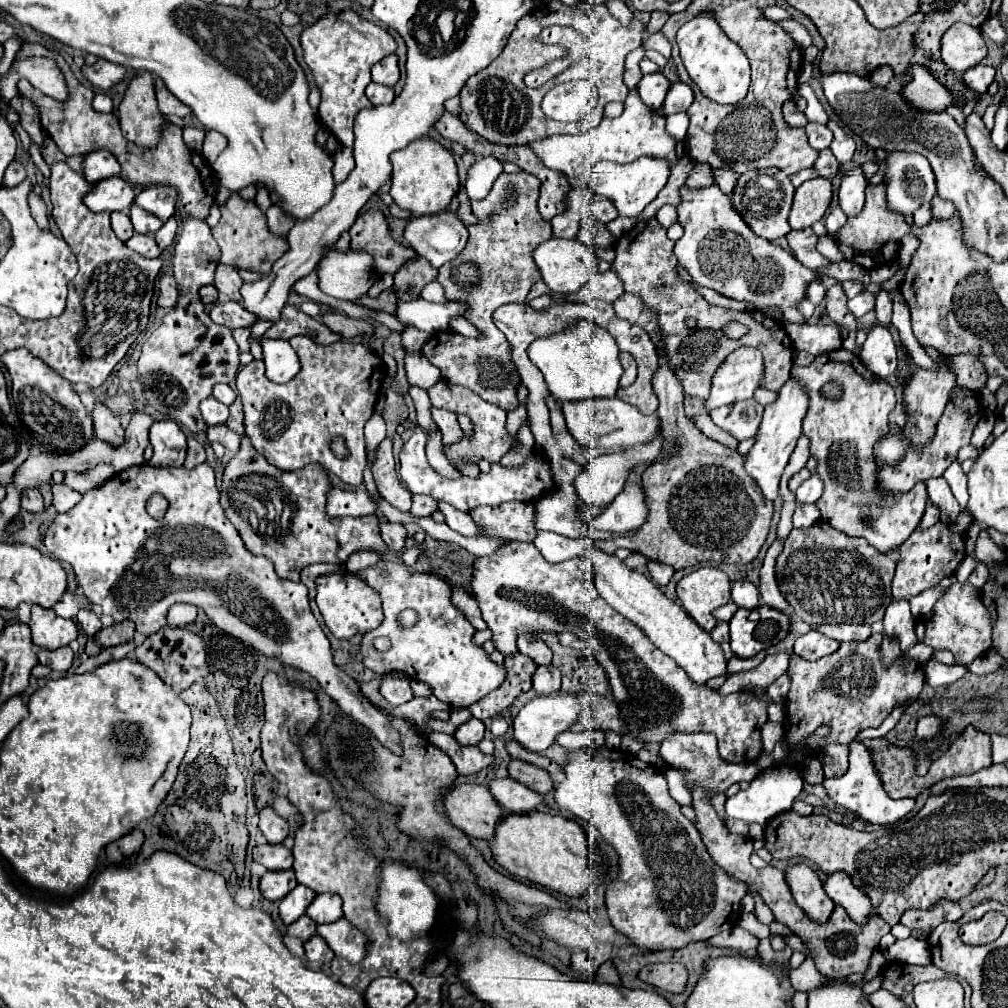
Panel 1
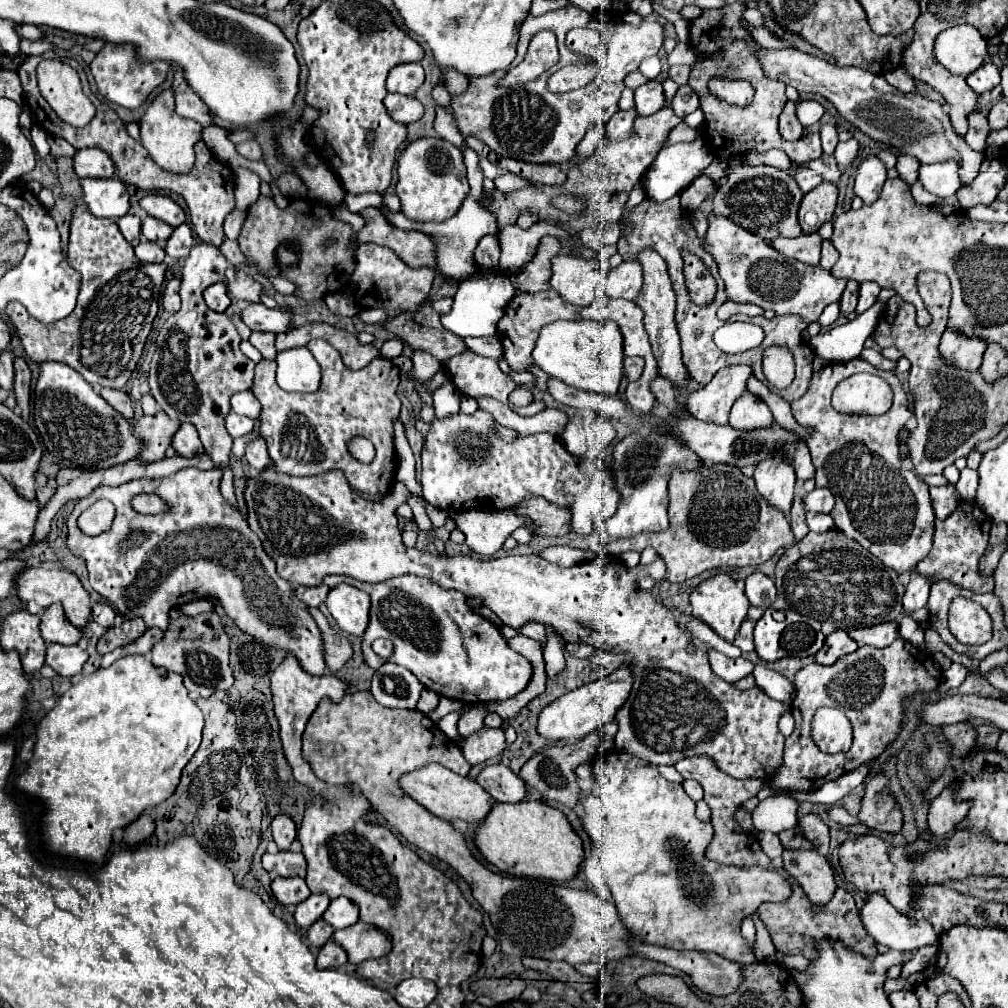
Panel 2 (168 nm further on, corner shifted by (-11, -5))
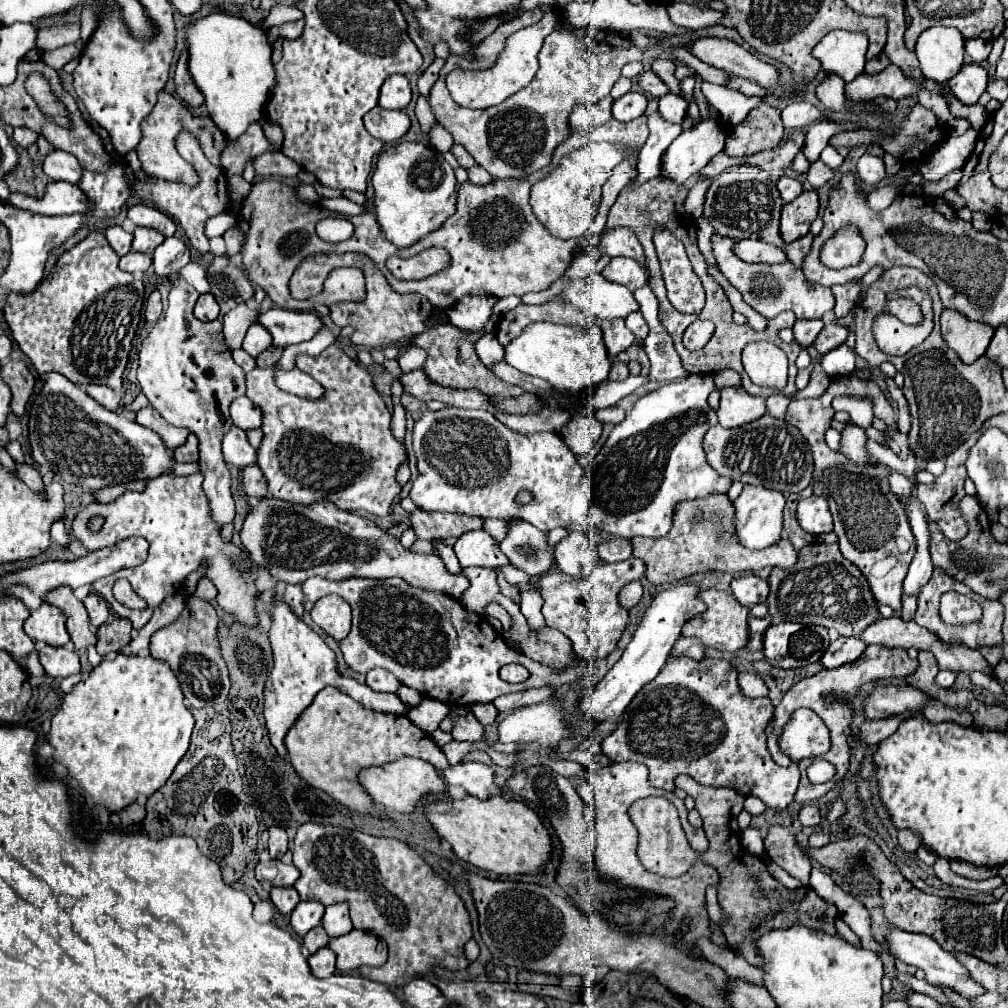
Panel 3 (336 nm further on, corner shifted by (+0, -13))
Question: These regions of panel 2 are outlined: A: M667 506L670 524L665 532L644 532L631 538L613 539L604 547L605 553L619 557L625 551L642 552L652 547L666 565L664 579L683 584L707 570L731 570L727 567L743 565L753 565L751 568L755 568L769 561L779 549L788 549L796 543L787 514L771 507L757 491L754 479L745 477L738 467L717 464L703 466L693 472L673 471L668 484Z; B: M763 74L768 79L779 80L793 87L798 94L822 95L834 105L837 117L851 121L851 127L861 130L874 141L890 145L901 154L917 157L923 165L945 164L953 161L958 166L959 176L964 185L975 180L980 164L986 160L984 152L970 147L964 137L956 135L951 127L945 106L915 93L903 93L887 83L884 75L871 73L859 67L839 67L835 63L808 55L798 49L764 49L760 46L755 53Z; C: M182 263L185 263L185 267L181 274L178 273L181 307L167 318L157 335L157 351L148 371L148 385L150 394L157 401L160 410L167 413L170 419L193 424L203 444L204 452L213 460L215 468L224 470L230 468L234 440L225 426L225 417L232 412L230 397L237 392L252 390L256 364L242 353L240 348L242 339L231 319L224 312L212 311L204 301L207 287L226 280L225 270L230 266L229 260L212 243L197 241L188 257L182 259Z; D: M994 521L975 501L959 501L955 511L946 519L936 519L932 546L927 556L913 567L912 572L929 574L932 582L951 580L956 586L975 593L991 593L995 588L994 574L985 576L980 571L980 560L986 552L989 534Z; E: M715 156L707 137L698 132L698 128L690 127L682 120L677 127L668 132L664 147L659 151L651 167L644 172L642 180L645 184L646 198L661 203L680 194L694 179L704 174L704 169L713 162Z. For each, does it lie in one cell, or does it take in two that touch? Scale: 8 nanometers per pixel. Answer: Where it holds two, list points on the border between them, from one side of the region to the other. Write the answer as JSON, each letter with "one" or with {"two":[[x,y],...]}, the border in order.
{"A":"one","B":"one","C":"one","D":"one","E":{"two":[[702,134],[693,140],[668,143],[664,146]]}}

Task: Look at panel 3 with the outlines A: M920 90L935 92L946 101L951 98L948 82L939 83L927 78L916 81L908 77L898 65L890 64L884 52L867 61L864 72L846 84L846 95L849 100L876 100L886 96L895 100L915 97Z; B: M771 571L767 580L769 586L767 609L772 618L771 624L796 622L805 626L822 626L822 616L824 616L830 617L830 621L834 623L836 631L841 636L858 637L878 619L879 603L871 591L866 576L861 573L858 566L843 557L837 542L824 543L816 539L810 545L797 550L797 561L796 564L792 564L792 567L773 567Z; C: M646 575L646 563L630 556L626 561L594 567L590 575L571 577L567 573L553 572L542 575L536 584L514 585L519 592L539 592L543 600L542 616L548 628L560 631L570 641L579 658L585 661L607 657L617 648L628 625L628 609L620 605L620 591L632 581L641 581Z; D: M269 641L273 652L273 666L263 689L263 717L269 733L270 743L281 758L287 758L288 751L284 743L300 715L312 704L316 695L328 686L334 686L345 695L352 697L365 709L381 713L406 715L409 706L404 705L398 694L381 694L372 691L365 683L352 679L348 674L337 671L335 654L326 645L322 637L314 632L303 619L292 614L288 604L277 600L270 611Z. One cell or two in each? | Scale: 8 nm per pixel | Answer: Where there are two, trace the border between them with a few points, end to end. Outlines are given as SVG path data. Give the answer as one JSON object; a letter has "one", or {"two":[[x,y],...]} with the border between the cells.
{"A":{"two":[[889,64],[875,74],[864,73]]},"B":"one","C":"one","D":"one"}

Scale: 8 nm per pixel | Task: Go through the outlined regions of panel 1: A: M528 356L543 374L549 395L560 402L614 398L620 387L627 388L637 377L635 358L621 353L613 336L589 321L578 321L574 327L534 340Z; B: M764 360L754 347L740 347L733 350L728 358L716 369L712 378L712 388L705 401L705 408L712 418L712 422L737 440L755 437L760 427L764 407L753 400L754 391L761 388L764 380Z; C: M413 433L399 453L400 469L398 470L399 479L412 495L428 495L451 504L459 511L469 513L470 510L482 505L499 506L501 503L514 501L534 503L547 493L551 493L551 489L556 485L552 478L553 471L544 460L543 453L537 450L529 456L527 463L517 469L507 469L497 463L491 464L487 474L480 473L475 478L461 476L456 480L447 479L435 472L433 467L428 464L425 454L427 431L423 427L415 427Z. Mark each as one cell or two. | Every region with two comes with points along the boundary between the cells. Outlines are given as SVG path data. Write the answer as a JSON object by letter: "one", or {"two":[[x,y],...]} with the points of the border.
{"A":{"two":[[621,353],[619,355],[619,362],[623,368],[619,378],[621,386]]},"B":{"two":[[752,399],[748,398],[720,405],[708,412]]},"C":"one"}

